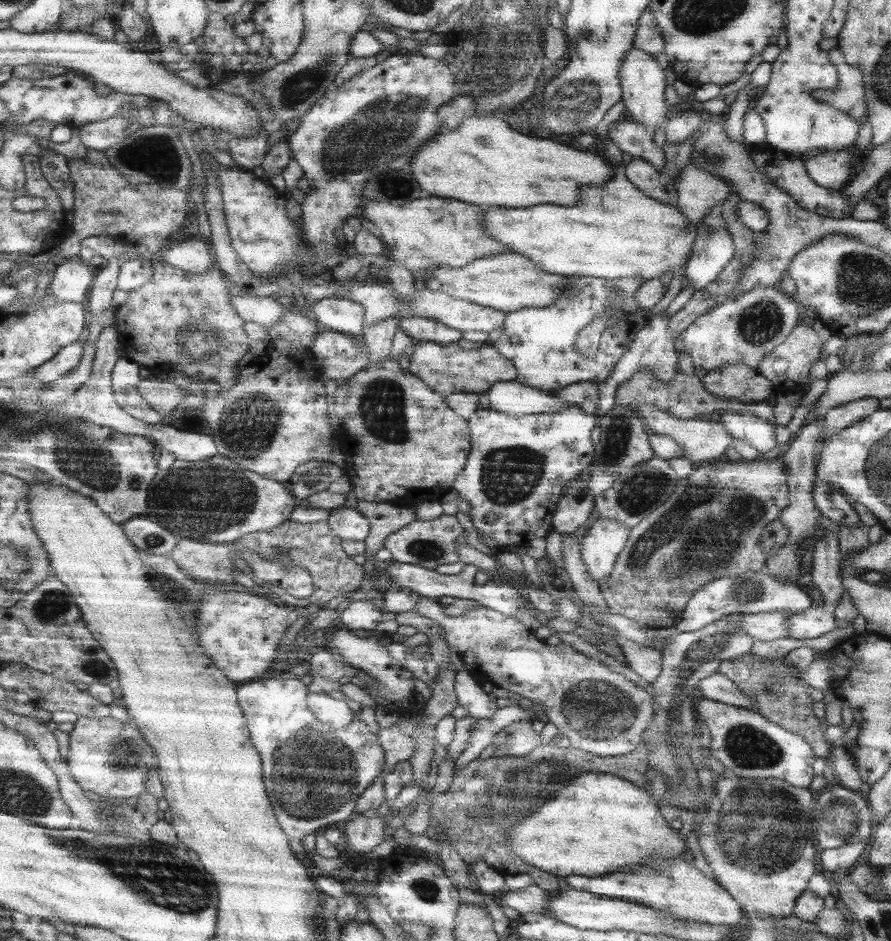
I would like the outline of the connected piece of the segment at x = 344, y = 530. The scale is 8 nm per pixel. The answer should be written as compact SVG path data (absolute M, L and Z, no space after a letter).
M353 505L334 509L327 521L343 540L365 541L370 533L371 521Z

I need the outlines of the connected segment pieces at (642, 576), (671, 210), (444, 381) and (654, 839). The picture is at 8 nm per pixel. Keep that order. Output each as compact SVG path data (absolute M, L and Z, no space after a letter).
M780 454L771 459L756 458L751 461L751 464L741 464L741 462L739 462L739 464L736 462L735 464L731 464L731 462L732 461L727 461L727 464L723 464L716 460L713 461L713 464L705 463L696 466L691 471L691 474L685 478L677 479L673 492L663 504L654 508L650 514L629 529L626 543L615 559L609 577L605 578L605 581L597 583L603 602L605 602L605 606L609 612L613 612L613 614L621 617L629 617L629 620L633 620L637 625L653 625L653 623L657 623L657 621L663 621L663 619L681 615L681 611L685 609L685 605L687 605L690 596L693 595L695 591L699 591L699 588L703 587L706 583L711 583L715 578L735 577L741 575L741 573L762 570L764 562L766 561L766 554L758 545L758 540L760 534L762 534L762 528L777 518L779 511L787 506L788 488L786 485L786 474L780 459Z
M617 166L617 168L615 168L615 178L611 178L611 180L604 182L603 184L588 185L585 188L582 188L582 190L580 190L579 202L581 202L581 204L577 204L577 206L569 206L569 208L565 208L565 206L553 206L553 204L541 204L539 208L507 208L507 210L501 208L501 210L491 210L491 212L487 212L487 220L485 220L485 224L487 224L487 232L491 232L491 236L495 236L493 240L501 242L503 246L507 244L509 248L513 248L513 252L526 256L534 263L537 263L541 268L545 269L548 273L555 273L556 275L568 277L587 276L603 281L634 278L634 280L643 283L646 280L659 277L663 272L675 272L679 266L683 266L683 263L687 260L689 252L691 252L691 245L693 245L693 241L695 241L696 226L688 223L677 207L663 204L658 200L645 196L638 188L635 188L635 186L623 176L623 166Z
M419 341L413 356L409 357L409 372L443 396L451 393L475 393L482 395L499 382L515 381L517 370L506 356L502 356L491 343L479 349L465 349L459 343L437 344Z
M583 774L579 780L567 780L566 786L560 786L561 790L555 792L555 802L543 804L543 808L527 816L523 824L510 828L510 847L515 848L515 854L523 856L527 864L535 864L535 868L555 876L603 876L625 868L633 869L637 864L653 864L657 868L665 861L682 857L684 832L669 827L646 790L611 774Z

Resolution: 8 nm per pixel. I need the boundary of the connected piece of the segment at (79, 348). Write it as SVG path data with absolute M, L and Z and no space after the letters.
M75 342L75 344L67 345L58 352L54 359L48 360L41 367L37 367L35 377L43 383L53 383L61 378L65 378L69 372L75 368L81 358L83 358L85 342Z

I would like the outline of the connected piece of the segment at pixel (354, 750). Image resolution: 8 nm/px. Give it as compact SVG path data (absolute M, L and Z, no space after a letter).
M269 678L269 680L263 680L263 682L250 681L249 683L245 683L245 686L239 686L239 704L241 704L243 713L245 713L245 717L247 718L247 727L249 727L251 740L255 740L255 748L259 748L259 752L261 752L263 776L266 781L267 792L269 793L274 811L278 816L278 821L289 837L290 845L295 848L296 853L305 853L305 848L302 843L304 836L315 834L315 832L321 830L321 828L327 829L334 827L337 822L347 820L347 818L356 811L358 800L362 798L363 793L376 782L379 776L384 774L386 768L386 750L383 748L379 737L369 730L369 726L367 726L363 720L356 719L349 727L343 728L341 731L331 729L331 726L319 721L318 718L315 717L315 714L311 712L308 700L310 693L310 688L305 682L301 682L301 680L289 680L289 678Z

